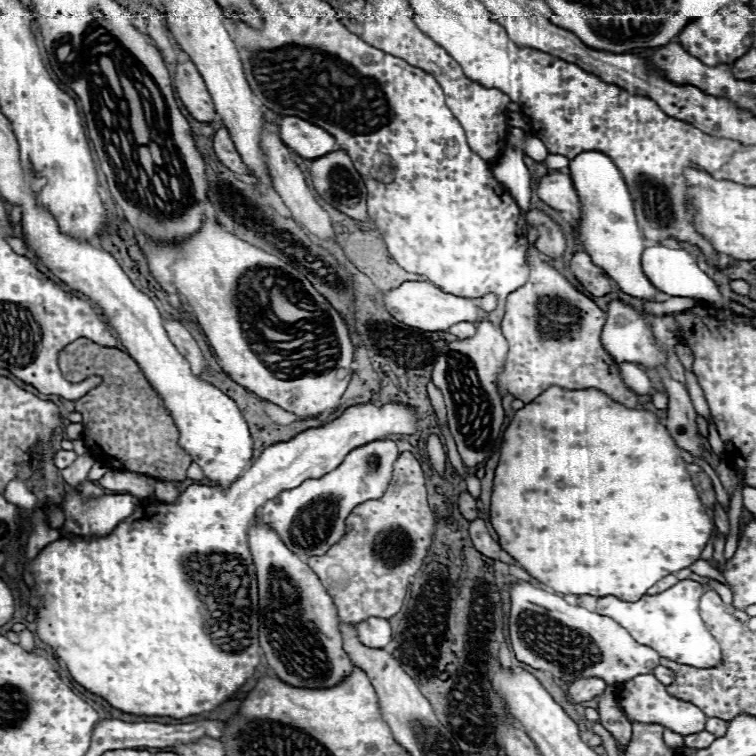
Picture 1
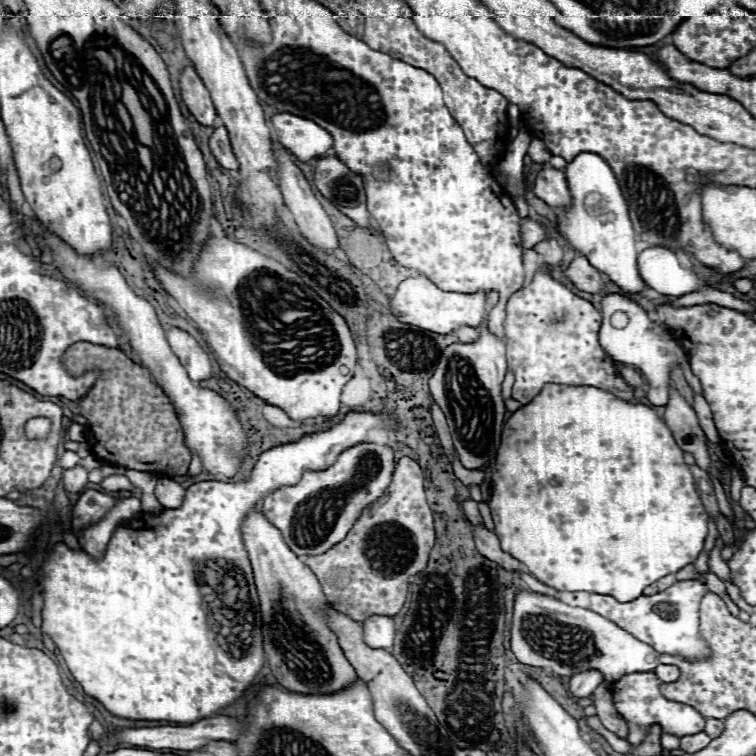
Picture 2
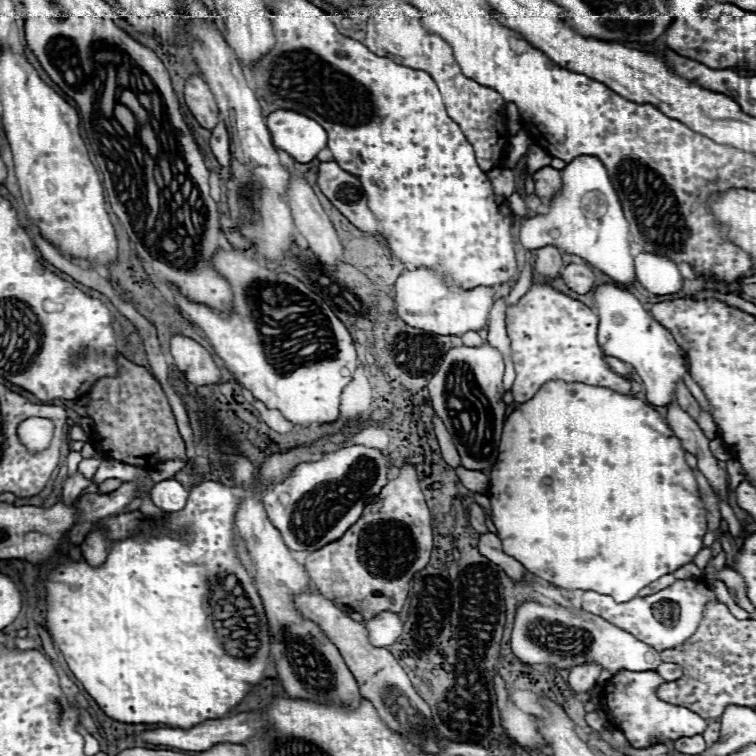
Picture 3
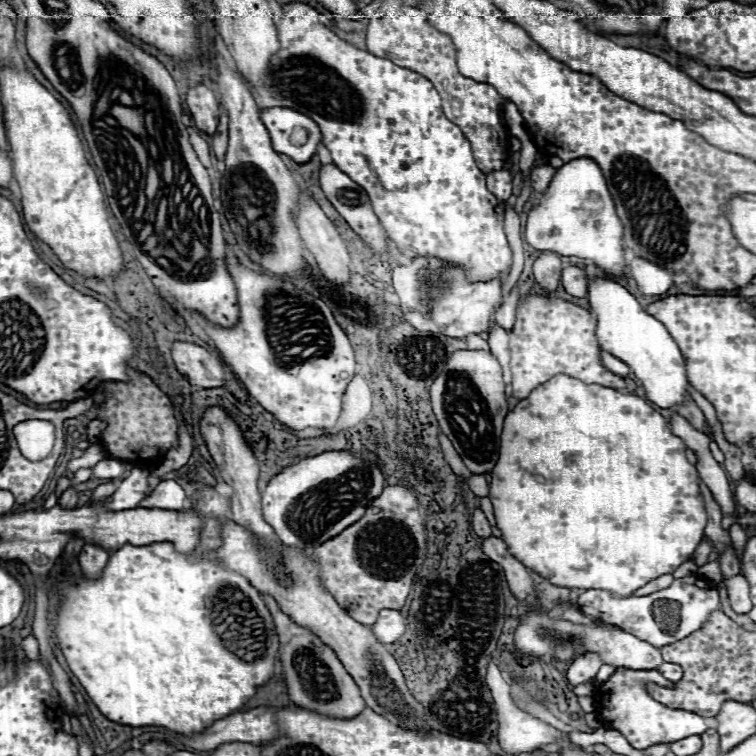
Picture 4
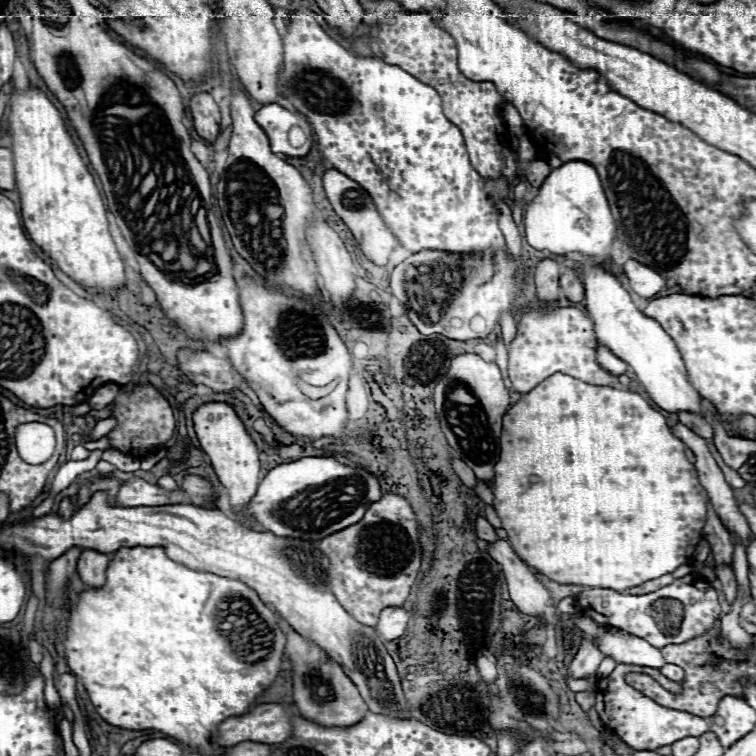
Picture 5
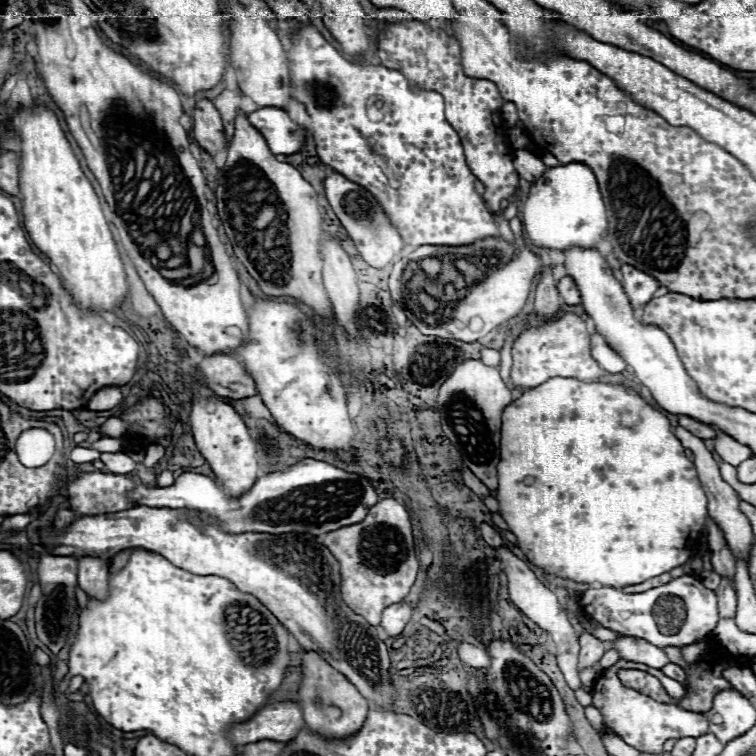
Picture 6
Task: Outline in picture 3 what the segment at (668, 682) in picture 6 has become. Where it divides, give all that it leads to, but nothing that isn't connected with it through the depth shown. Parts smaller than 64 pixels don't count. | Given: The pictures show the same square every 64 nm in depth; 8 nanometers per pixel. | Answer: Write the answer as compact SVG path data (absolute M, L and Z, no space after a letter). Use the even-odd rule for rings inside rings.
M620 672L608 680L604 686L604 698L606 704L624 732L626 740L634 748L646 748L652 744L660 744L664 740L678 740L678 736L694 736L694 732L704 732L708 722L700 718L696 712L690 712L688 708L668 704L656 696L658 684L664 684L664 680L654 672Z

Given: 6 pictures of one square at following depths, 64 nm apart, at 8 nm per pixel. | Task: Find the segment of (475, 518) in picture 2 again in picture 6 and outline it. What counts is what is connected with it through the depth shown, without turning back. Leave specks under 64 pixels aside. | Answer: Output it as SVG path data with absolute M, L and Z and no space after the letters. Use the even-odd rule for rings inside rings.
M486 522L480 524L480 536L482 536L482 538L486 540L486 544L490 544L492 548L500 548L500 546L504 546L504 540L500 538L498 530L492 528L492 526L486 524Z

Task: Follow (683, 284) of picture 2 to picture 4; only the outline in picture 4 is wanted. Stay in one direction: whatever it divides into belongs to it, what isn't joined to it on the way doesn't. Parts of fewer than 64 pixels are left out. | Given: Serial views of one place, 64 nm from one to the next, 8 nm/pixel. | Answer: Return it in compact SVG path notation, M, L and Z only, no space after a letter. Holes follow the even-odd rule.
M640 256L630 262L630 274L646 296L660 296L674 286L674 272Z

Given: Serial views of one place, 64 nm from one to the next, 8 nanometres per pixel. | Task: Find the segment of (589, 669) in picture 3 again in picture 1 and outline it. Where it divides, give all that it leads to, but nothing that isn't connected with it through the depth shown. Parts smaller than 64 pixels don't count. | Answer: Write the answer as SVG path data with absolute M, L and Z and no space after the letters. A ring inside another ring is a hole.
M580 678L570 684L568 696L572 704L580 704L586 700L592 700L594 696L600 696L606 690L606 682L600 678Z

